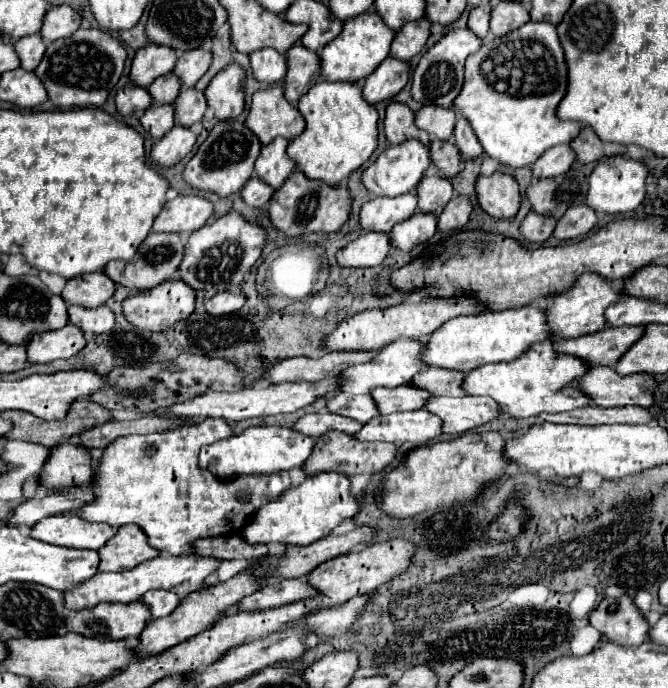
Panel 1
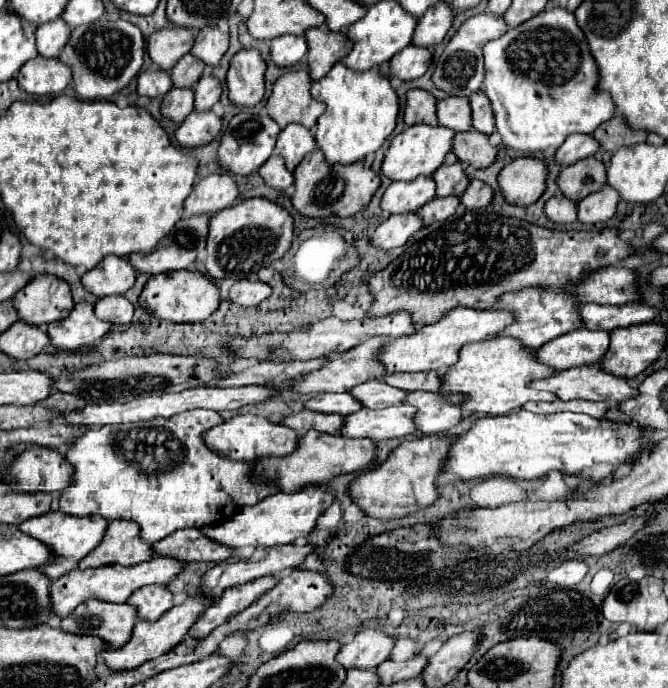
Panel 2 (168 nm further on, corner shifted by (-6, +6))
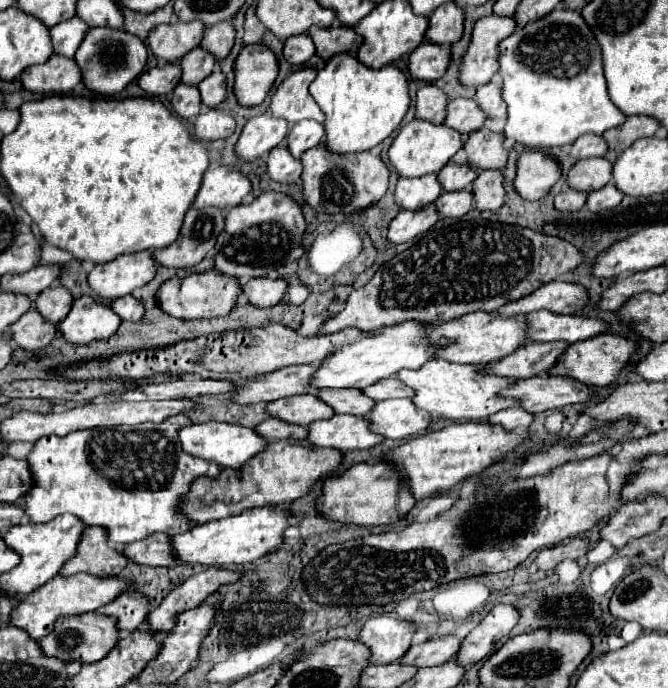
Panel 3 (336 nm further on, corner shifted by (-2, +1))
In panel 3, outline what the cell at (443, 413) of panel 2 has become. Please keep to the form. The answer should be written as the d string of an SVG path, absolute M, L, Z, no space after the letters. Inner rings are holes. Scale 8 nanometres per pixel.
M386 399L366 415L368 429L388 439L408 439L420 435L430 425L430 415L414 407L412 399Z

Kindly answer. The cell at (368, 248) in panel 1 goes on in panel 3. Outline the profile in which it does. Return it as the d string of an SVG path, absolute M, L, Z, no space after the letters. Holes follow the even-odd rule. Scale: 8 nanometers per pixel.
M432 203L430 207L424 207L420 211L400 211L388 229L388 239L392 243L406 243L412 241L416 235L428 231L434 227L438 221L438 211L436 205Z

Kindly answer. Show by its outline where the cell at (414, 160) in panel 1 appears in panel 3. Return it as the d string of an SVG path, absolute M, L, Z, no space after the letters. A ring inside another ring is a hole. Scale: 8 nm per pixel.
M414 119L400 129L398 137L388 149L388 157L392 165L398 169L400 177L420 177L426 173L438 173L460 147L462 147L462 135L458 131L446 127L444 123L438 125L426 119Z

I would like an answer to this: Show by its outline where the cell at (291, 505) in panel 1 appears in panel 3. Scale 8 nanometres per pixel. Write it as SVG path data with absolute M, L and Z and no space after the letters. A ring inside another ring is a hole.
M258 507L250 511L242 511L234 517L224 517L210 521L206 525L192 527L186 533L172 535L170 543L174 549L174 557L180 563L200 563L200 565L222 565L222 563L254 563L264 557L266 551L276 549L282 543L284 529L288 527L290 513L272 511L270 507Z

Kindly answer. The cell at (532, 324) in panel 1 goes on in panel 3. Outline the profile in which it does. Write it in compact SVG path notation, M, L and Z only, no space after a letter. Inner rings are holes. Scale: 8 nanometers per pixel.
M404 321L398 325L388 325L376 331L372 337L362 337L356 343L344 345L328 355L310 379L312 389L326 389L326 387L346 387L346 389L362 389L368 387L370 383L376 383L378 379L394 375L394 371L400 369L416 369L422 367L422 363L430 361L430 347L422 343L422 323L414 321Z

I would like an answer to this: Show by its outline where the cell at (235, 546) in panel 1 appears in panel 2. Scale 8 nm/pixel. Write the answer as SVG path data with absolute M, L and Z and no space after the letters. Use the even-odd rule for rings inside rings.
M176 530L166 538L166 542L152 544L156 554L178 558L182 562L192 560L210 560L210 562L222 562L228 560L234 554L234 548L222 546L208 536L202 534L202 530Z

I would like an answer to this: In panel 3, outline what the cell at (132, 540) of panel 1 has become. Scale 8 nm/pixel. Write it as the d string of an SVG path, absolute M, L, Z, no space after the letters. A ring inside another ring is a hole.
M86 526L82 531L76 555L62 565L60 575L90 573L94 577L114 577L122 571L126 563L128 561L124 555L108 547L106 531L102 531L102 527Z

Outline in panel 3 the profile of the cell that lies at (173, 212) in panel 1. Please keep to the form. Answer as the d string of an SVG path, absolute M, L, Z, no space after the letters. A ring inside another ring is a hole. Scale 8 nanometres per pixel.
M218 165L210 167L204 173L202 187L196 195L196 201L192 207L222 207L230 209L240 205L248 195L252 193L250 179L230 165Z

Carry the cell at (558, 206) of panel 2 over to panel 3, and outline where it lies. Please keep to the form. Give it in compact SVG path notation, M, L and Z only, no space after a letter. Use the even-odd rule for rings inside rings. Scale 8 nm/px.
M568 187L568 189L564 189L560 195L556 195L556 203L554 203L554 205L556 205L560 211L578 211L580 207L584 207L586 199L588 199L586 193Z

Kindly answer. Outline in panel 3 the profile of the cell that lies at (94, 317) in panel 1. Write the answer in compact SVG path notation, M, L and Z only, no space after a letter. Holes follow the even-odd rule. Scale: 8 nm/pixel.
M124 295L112 303L112 309L124 319L124 321L138 321L144 315L144 305L140 299L132 295Z

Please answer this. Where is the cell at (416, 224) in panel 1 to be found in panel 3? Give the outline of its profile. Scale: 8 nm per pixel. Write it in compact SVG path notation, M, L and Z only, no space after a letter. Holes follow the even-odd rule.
M460 189L460 191L446 191L436 201L438 213L442 217L464 217L474 207L474 193L472 189Z

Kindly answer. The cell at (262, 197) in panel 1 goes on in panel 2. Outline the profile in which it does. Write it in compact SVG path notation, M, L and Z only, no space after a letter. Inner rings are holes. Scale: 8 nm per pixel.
M272 154L272 158L268 158L268 162L258 170L262 180L266 182L266 186L274 188L274 190L280 190L280 192L286 192L290 190L294 178L292 174L286 170L282 158L278 158L278 154Z

